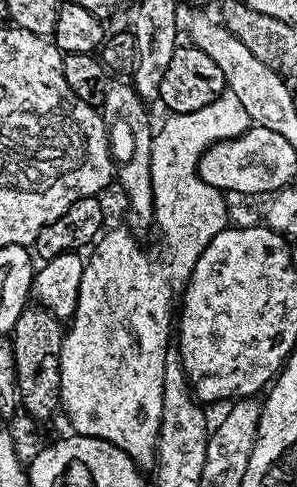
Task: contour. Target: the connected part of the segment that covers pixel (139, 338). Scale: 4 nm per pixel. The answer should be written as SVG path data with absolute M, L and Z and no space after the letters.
M229 92L221 94L216 100L212 100L212 104L208 104L204 108L200 108L196 112L188 112L187 114L170 114L167 122L163 124L162 131L159 129L154 136L154 143L151 148L151 182L152 192L154 193L154 218L153 225L162 233L162 255L159 258L149 258L142 251L142 246L133 238L135 235L129 229L110 230L97 239L96 245L93 247L94 255L85 259L82 267L82 275L80 276L80 296L76 304L76 312L73 318L69 319L68 329L65 331L62 339L62 350L58 353L60 360L60 399L61 409L66 410L66 418L71 422L73 433L83 434L84 436L92 436L100 440L108 440L112 444L116 444L116 448L120 448L124 452L128 452L128 456L139 467L153 467L156 462L156 451L158 449L158 434L161 428L161 398L162 385L164 384L164 366L165 352L172 342L172 328L170 332L170 317L176 314L176 294L174 298L174 290L181 291L186 283L190 280L190 274L196 268L196 260L200 260L200 256L204 252L204 248L208 248L210 241L215 238L221 230L227 229L226 222L226 200L227 195L221 190L214 190L211 184L206 184L201 176L198 175L198 162L201 156L215 142L223 139L231 139L240 137L252 125L248 112L244 112L244 104L240 104L240 100L234 94Z

